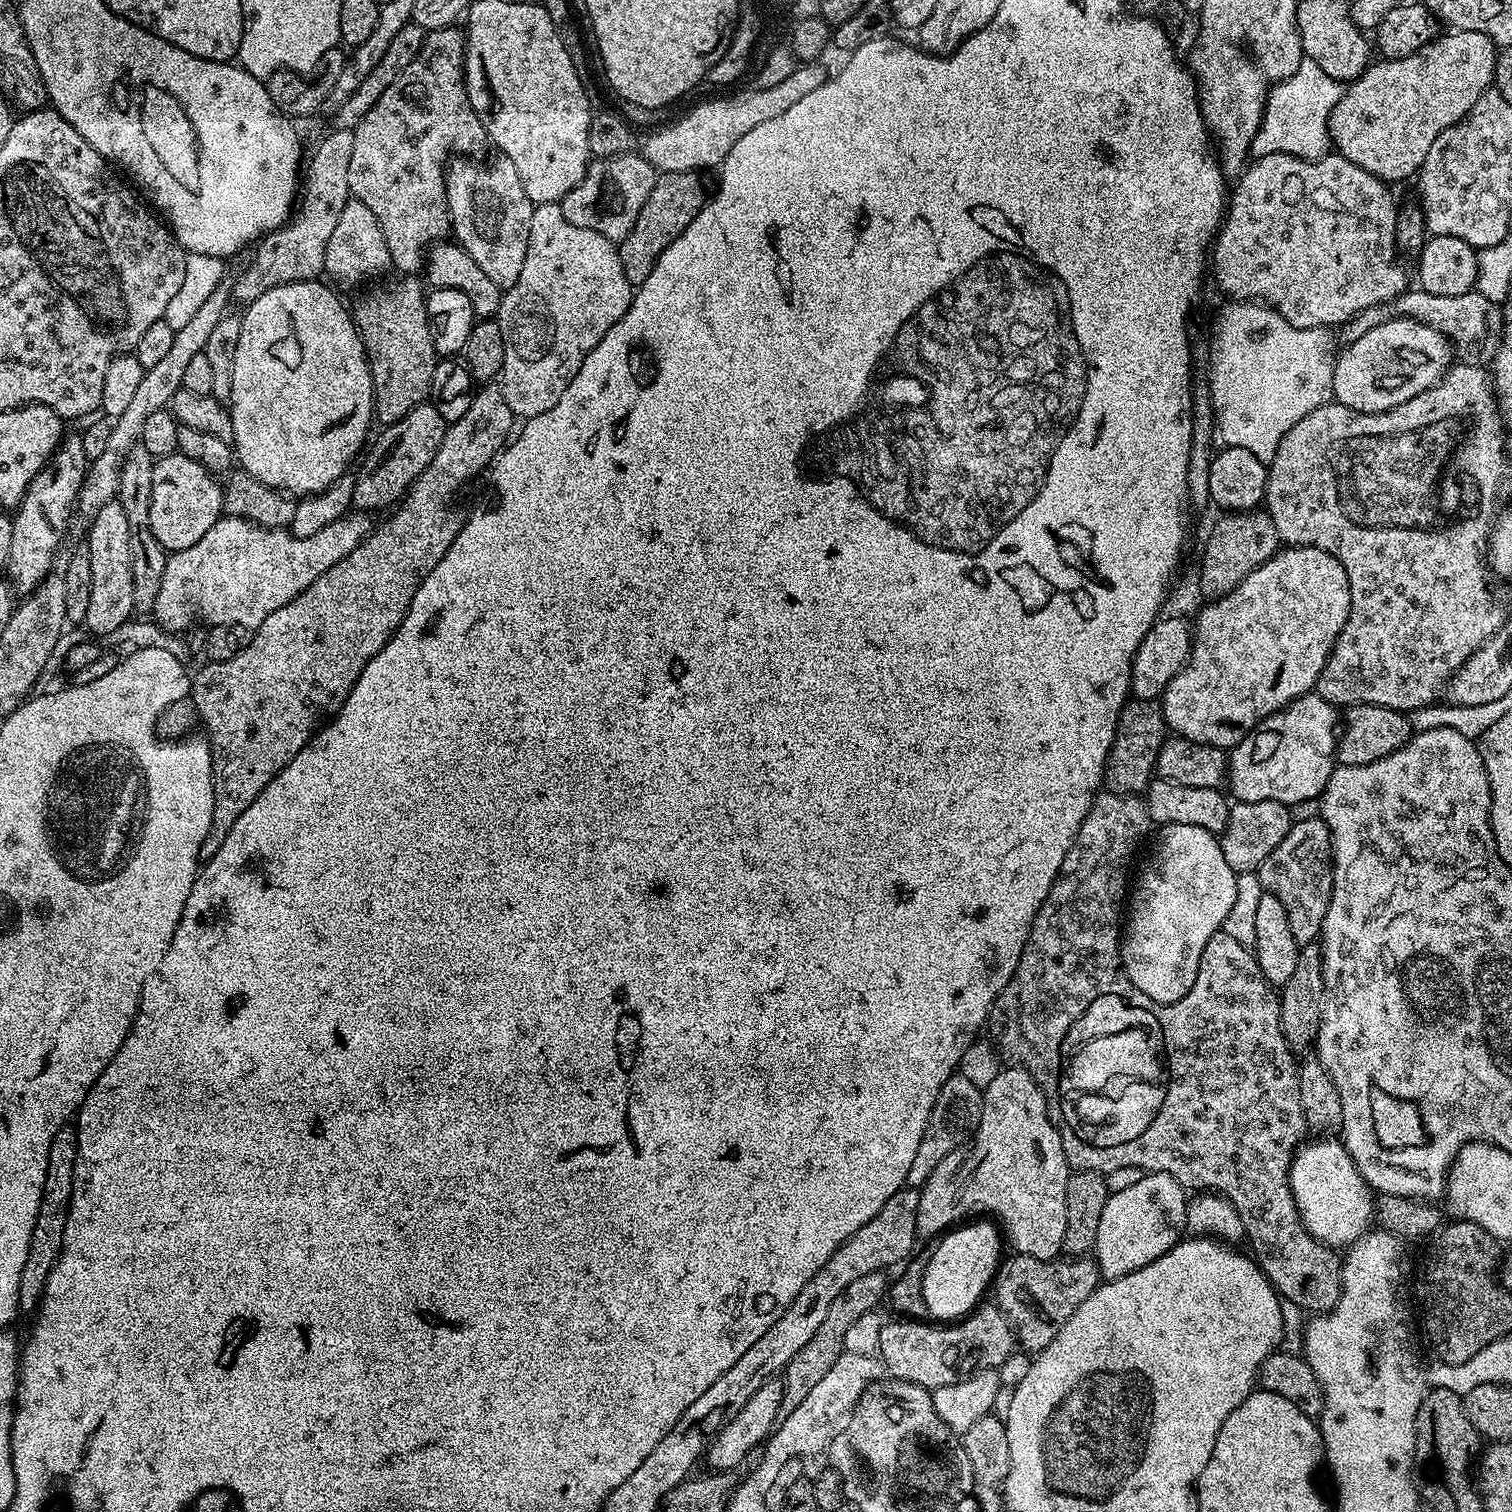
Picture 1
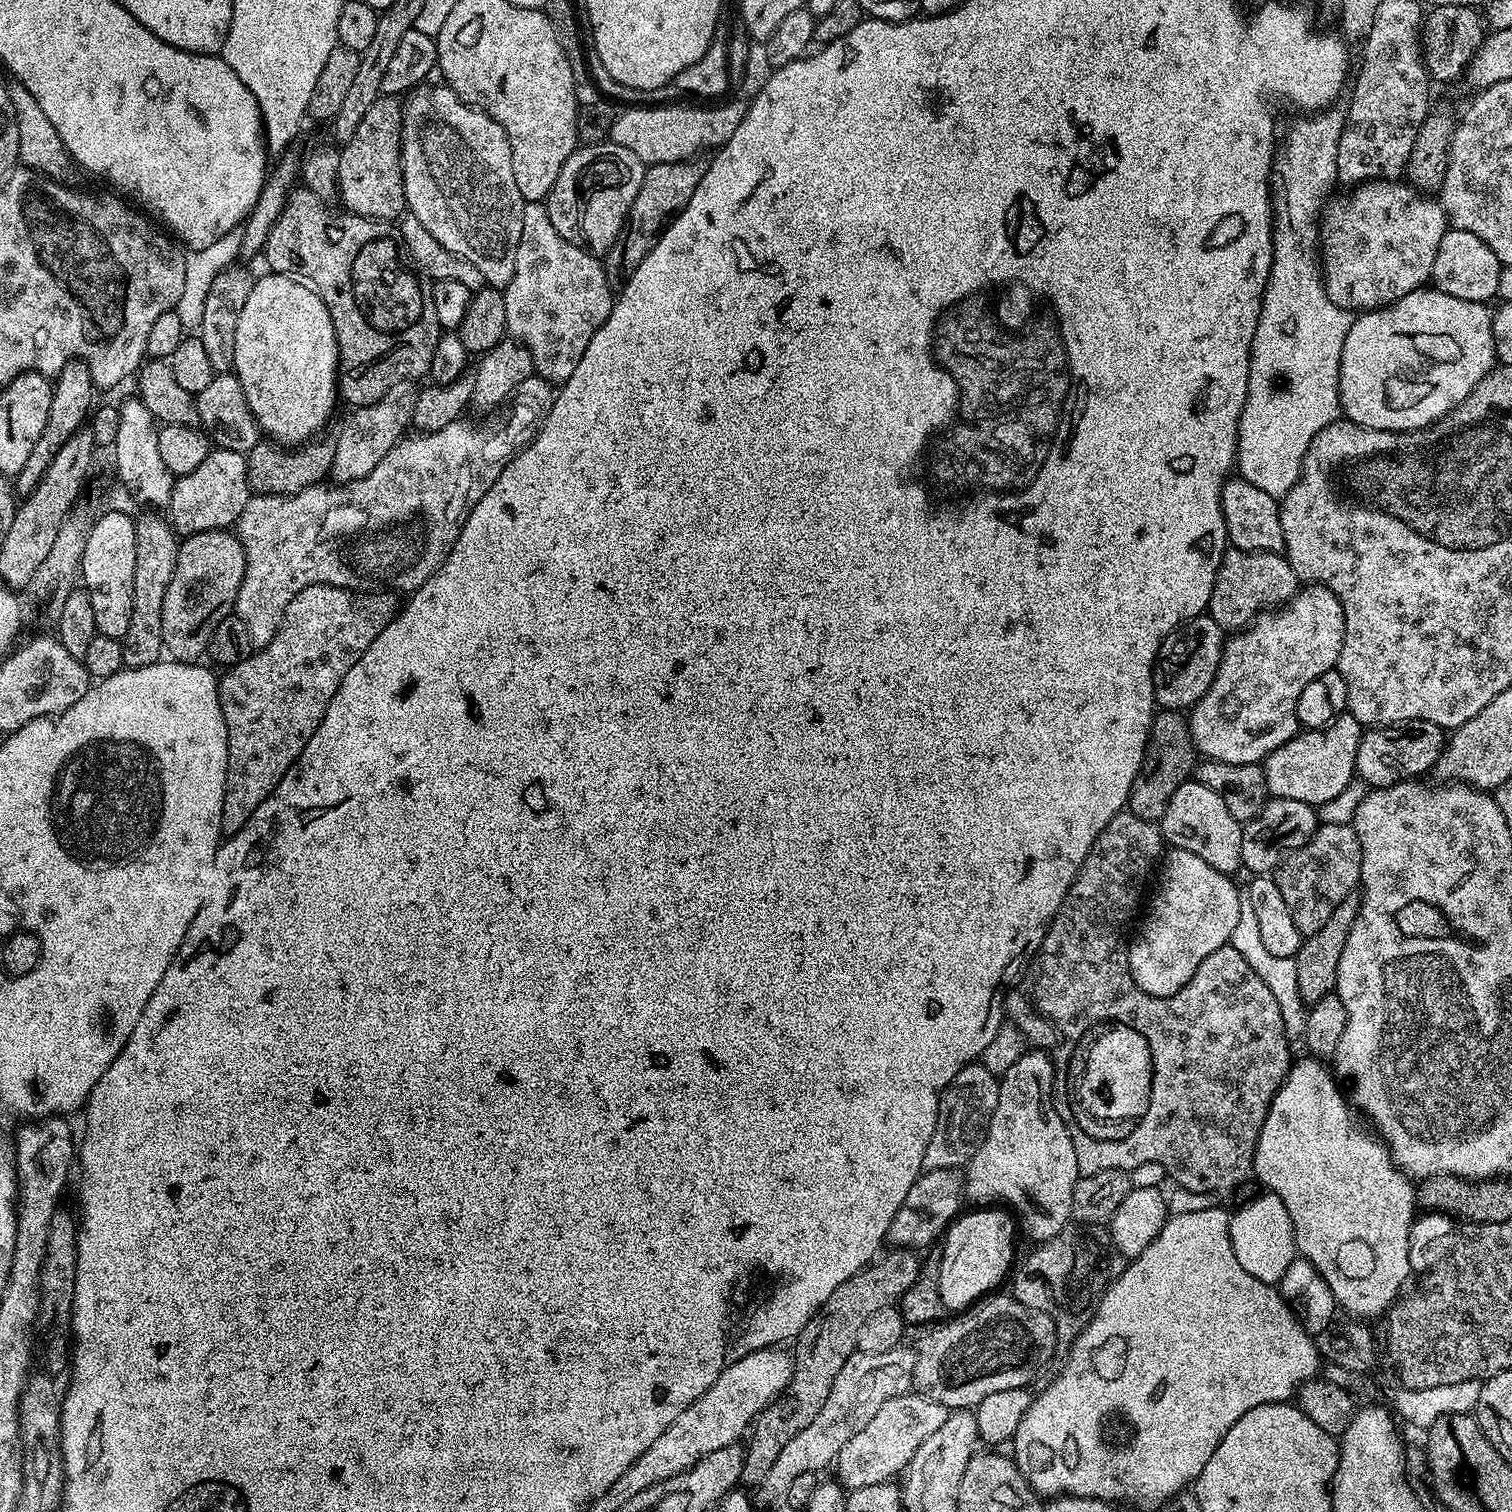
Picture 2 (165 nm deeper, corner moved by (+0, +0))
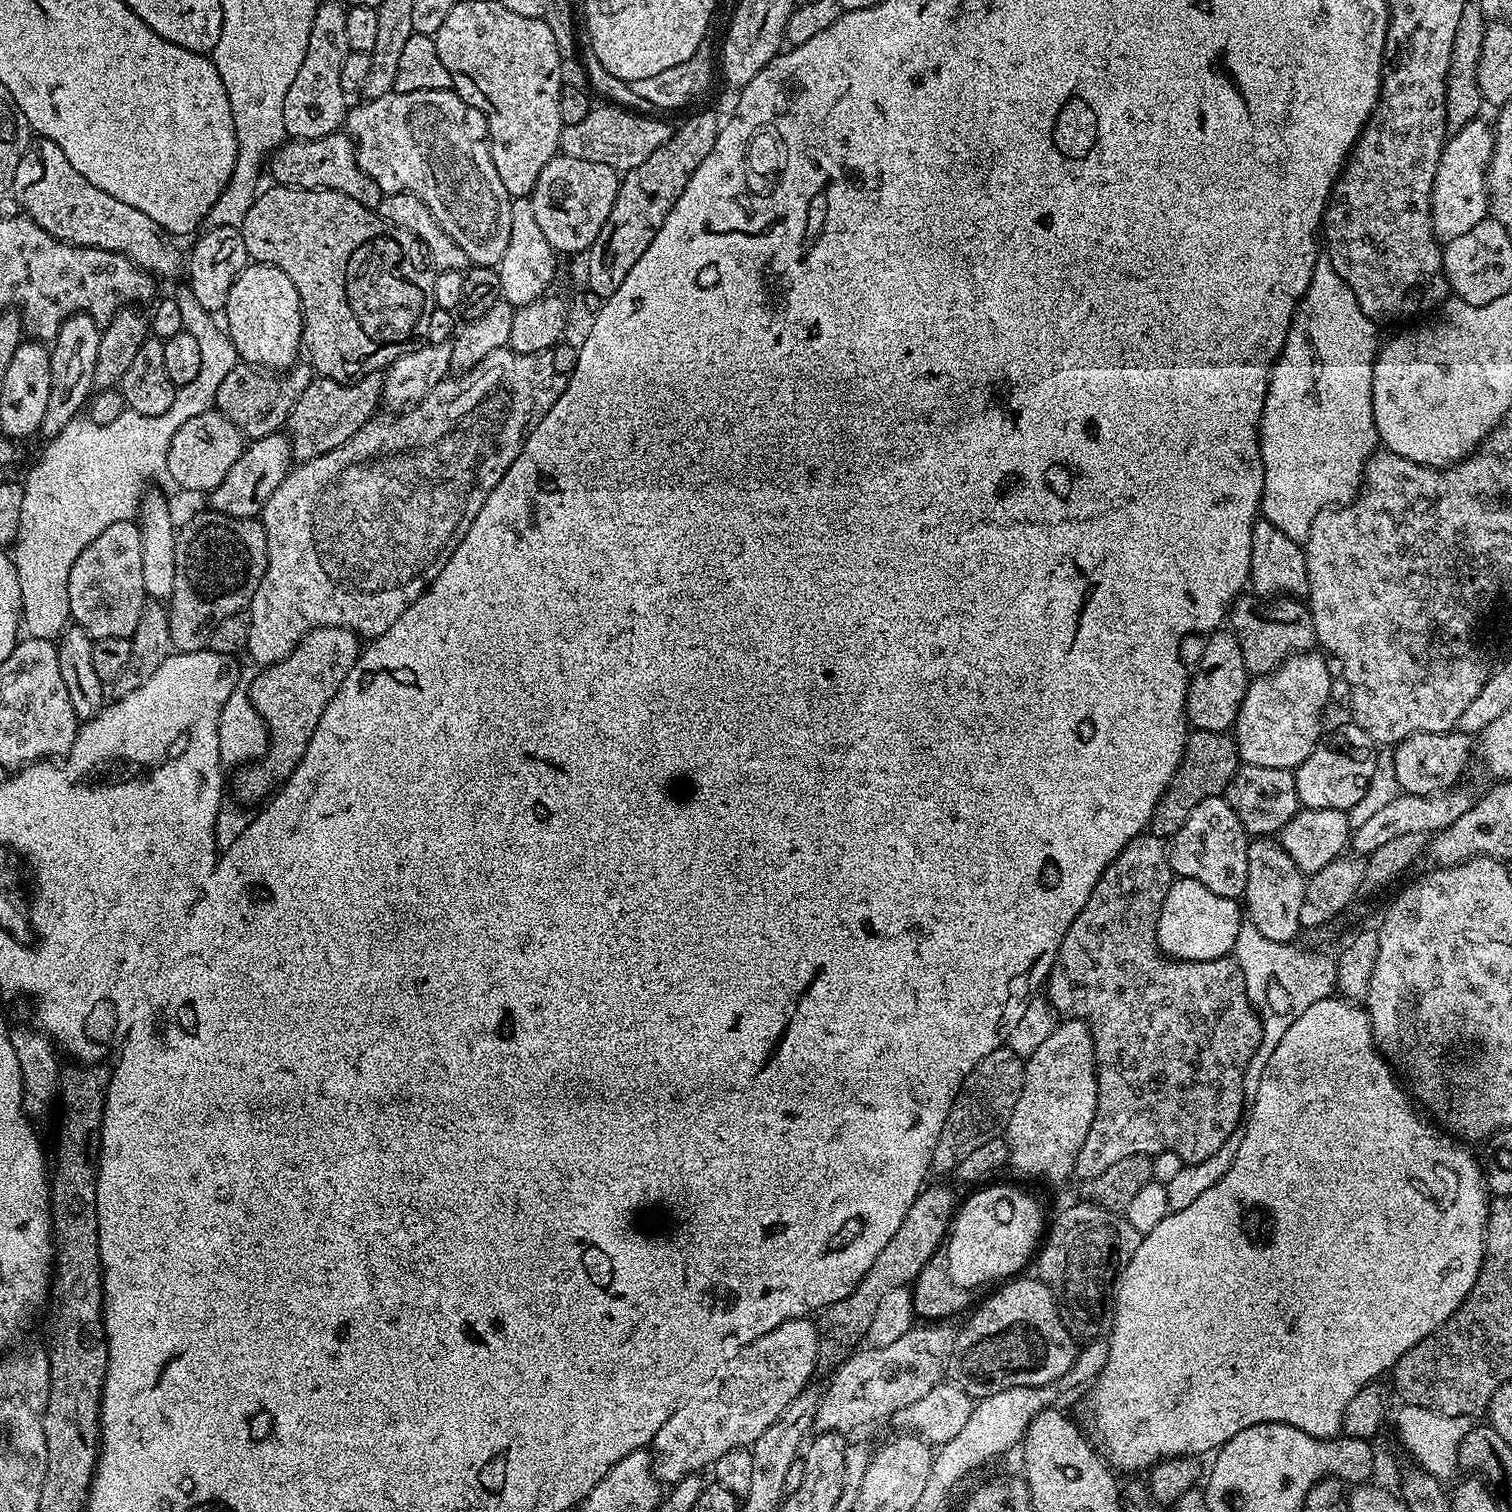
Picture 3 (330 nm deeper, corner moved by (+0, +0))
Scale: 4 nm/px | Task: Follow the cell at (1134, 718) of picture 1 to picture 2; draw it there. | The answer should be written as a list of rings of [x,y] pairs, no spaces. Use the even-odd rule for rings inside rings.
[[[1157,711],[1152,719],[1152,729],[1148,735],[1140,773],[1128,795],[1127,811],[1143,820],[1159,822],[1166,814],[1166,806],[1174,790],[1178,790],[1178,786],[1193,775],[1197,763],[1198,753],[1188,729],[1187,719],[1180,712]]]

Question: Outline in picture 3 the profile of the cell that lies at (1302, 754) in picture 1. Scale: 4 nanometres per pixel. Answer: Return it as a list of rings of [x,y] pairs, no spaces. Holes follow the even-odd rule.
[[[1347,722],[1332,736],[1332,741],[1321,742],[1315,750],[1294,769],[1296,789],[1301,805],[1306,808],[1338,810],[1347,812],[1366,794],[1366,786],[1378,767],[1376,760],[1377,745],[1355,722]]]

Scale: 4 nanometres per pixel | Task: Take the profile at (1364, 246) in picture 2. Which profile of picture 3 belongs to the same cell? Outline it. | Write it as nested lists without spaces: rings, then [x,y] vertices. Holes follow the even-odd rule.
[[[1480,118],[1472,120],[1466,126],[1455,129],[1444,141],[1444,149],[1438,162],[1438,174],[1434,174],[1432,187],[1432,230],[1444,242],[1458,238],[1458,234],[1466,234],[1466,230],[1478,226],[1478,222],[1482,222],[1489,215],[1488,163],[1492,157],[1494,132],[1482,121]]]

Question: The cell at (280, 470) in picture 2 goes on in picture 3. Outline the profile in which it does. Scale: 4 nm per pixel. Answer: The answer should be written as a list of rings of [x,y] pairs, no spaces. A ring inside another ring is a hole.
[[[379,372],[363,376],[361,380],[356,380],[353,384],[339,384],[333,380],[313,378],[306,386],[306,390],[302,390],[300,400],[288,416],[286,432],[292,442],[293,457],[300,462],[313,460],[342,446],[350,438],[354,438],[354,434],[358,434],[358,430],[362,430],[362,426],[377,415],[376,407],[381,407],[383,395],[384,377]]]

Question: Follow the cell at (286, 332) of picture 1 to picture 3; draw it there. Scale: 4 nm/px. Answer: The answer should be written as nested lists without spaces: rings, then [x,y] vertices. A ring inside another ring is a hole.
[[[255,262],[249,263],[246,268],[242,270],[237,276],[232,288],[230,288],[229,300],[223,310],[223,315],[228,316],[228,324],[226,323],[226,331],[229,338],[234,342],[236,347],[236,355],[243,363],[253,366],[259,366],[264,370],[287,370],[297,363],[298,357],[302,352],[302,341],[304,338],[304,316],[300,312],[300,299],[298,298],[298,290],[294,286],[294,282],[290,282],[290,278],[286,278],[286,274],[282,274],[282,270],[278,270],[269,264],[258,264]]]

